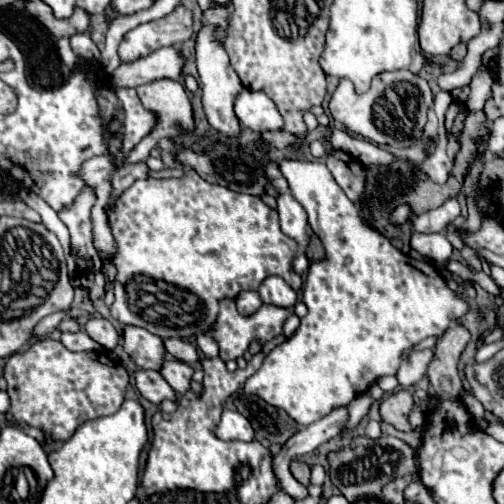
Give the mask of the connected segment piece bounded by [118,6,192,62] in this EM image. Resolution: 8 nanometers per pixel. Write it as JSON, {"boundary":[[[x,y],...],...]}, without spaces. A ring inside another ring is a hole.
{"boundary":[[[178,6],[166,18],[140,24],[138,28],[128,30],[118,46],[118,56],[122,62],[132,62],[142,56],[148,56],[156,48],[184,42],[190,36],[192,36],[192,12],[184,6]]]}

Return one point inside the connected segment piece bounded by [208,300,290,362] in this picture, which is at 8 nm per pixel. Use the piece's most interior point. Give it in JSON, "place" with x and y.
{"place":[233,332]}

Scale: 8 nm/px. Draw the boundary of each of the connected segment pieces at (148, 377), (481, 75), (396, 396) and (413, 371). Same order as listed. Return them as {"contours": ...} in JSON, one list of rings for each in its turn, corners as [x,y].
{"contours":[[[[138,370],[136,372],[136,388],[152,404],[160,404],[164,400],[176,402],[176,392],[164,380],[164,376],[156,370]]],[[[482,66],[478,70],[478,74],[472,78],[472,86],[470,86],[470,96],[468,96],[466,108],[470,112],[482,112],[486,100],[490,98],[490,88],[492,88],[490,70],[486,70],[486,66]]],[[[398,390],[398,392],[386,396],[380,402],[382,420],[388,422],[388,424],[392,424],[398,430],[422,430],[422,428],[414,428],[408,422],[408,416],[412,412],[412,406],[414,406],[414,400],[412,400],[410,390]]],[[[412,350],[406,360],[402,362],[396,378],[400,382],[400,386],[404,388],[410,388],[414,384],[418,384],[422,380],[422,376],[426,374],[426,368],[432,360],[434,352],[432,350]]]]}

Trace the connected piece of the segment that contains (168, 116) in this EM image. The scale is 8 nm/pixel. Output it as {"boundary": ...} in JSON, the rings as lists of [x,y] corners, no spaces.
{"boundary":[[[162,78],[162,80],[154,80],[154,82],[148,82],[148,84],[138,86],[136,92],[138,92],[138,96],[140,96],[142,104],[144,104],[148,110],[156,112],[158,122],[156,122],[156,128],[152,130],[152,134],[146,136],[146,138],[144,138],[144,140],[142,140],[130,154],[128,154],[126,162],[130,162],[130,164],[144,162],[144,160],[148,158],[150,150],[156,146],[156,142],[158,142],[160,138],[174,138],[174,136],[178,134],[178,124],[180,124],[182,128],[186,128],[186,130],[192,130],[192,128],[194,128],[192,106],[190,106],[190,100],[188,100],[188,96],[186,96],[186,90],[184,90],[184,86],[182,86],[180,82]]]}

